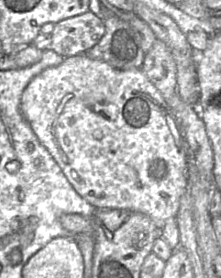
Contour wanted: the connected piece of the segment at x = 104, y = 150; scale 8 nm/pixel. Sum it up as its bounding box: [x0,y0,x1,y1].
[20,54,187,230]

